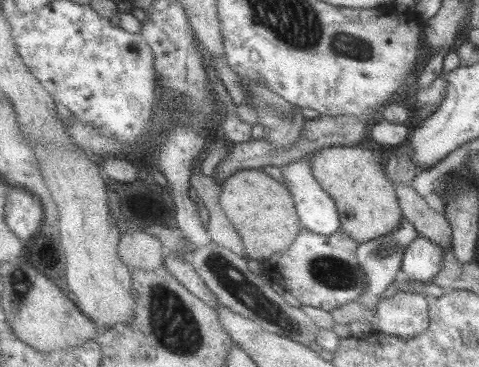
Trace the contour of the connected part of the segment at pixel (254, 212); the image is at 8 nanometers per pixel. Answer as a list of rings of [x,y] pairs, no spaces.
[[[259,168],[241,169],[229,175],[220,186],[219,205],[239,235],[249,259],[262,261],[287,249],[302,229],[291,194],[283,183],[267,176]]]

